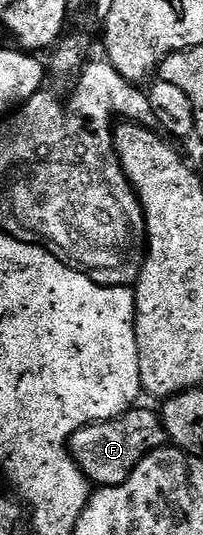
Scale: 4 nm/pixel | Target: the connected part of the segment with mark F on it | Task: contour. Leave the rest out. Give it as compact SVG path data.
M134 407L122 417L110 421L85 425L73 433L69 440L69 456L94 486L122 485L146 455L166 444L165 428L160 416L154 410L152 413L149 409L141 408Z

